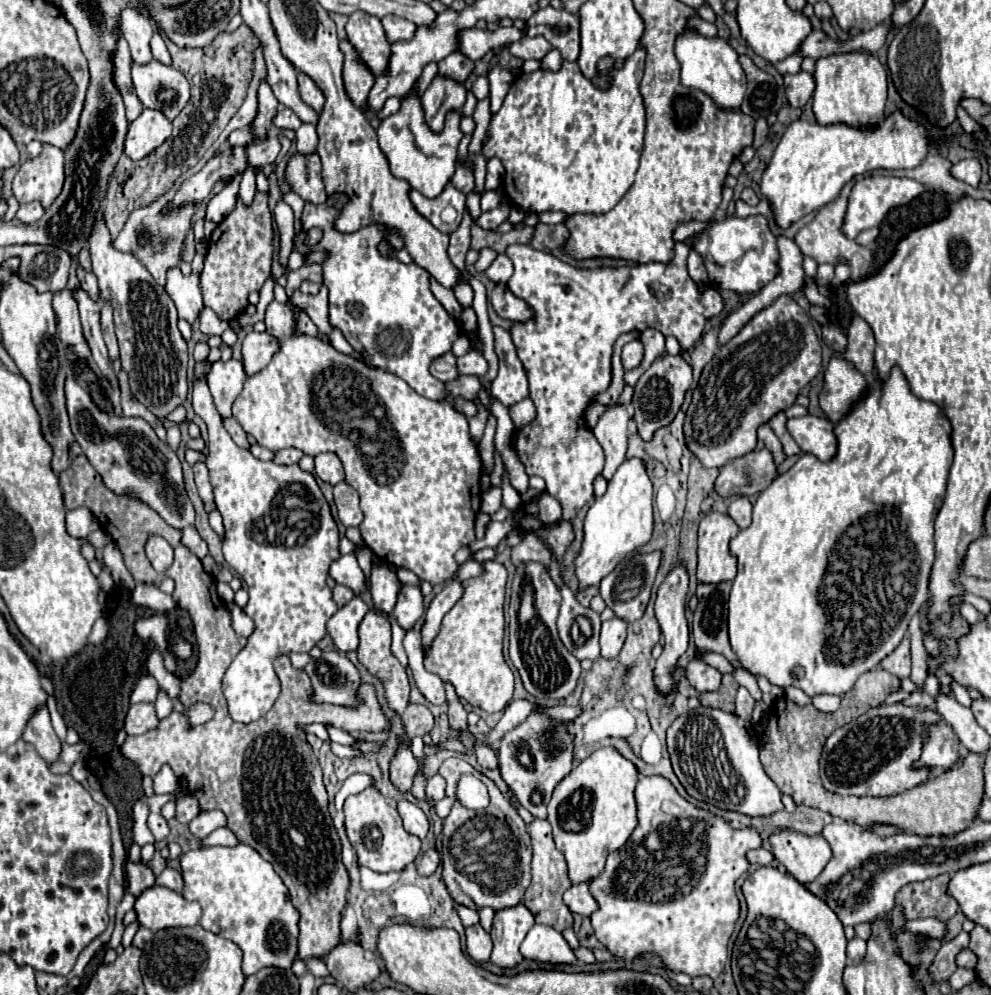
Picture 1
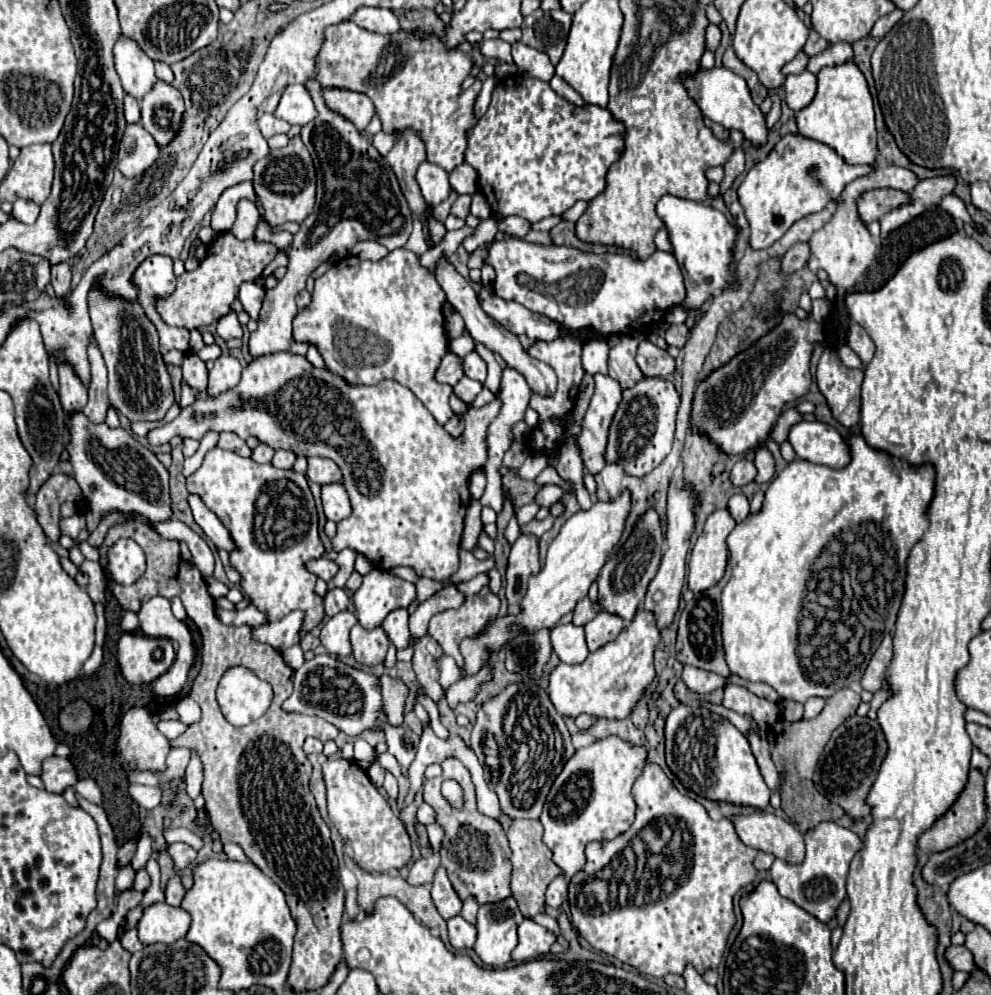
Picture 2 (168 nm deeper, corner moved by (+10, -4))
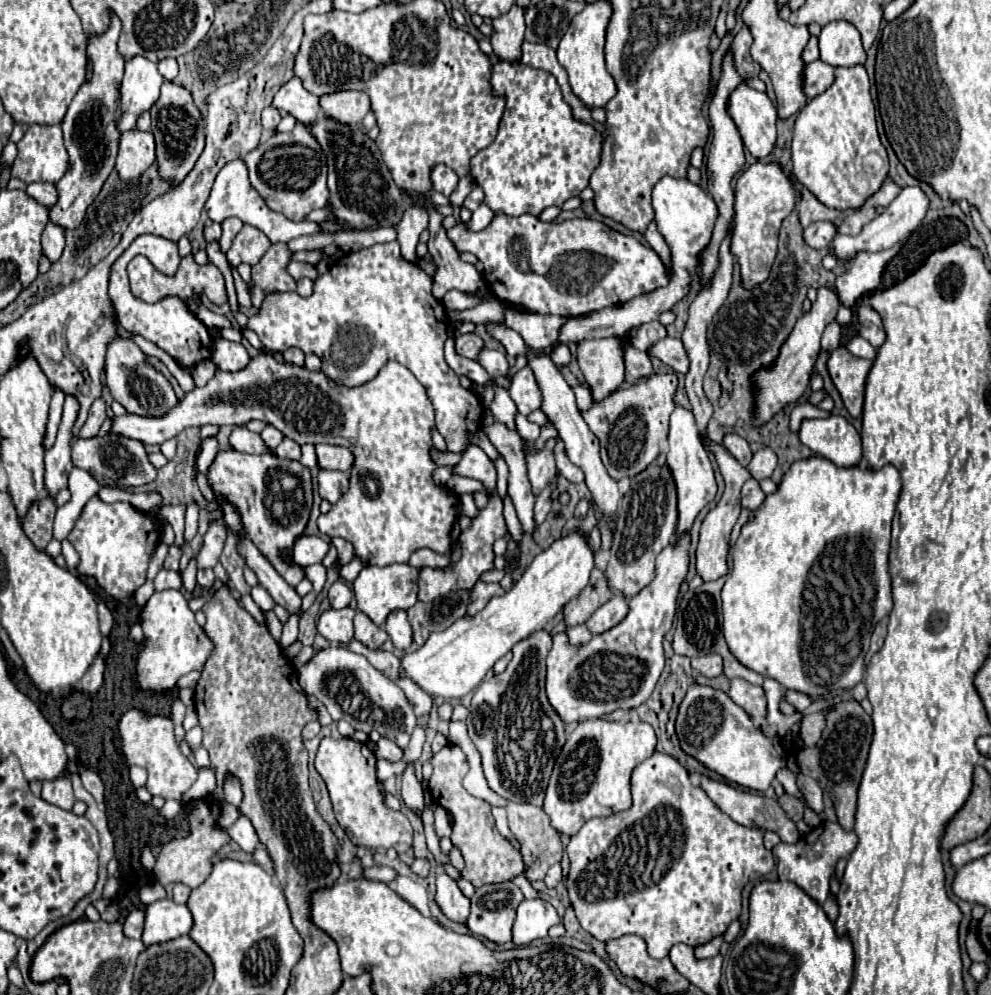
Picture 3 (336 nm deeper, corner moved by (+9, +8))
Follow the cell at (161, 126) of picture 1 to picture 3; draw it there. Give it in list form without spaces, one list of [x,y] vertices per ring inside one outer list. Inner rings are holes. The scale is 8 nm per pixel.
[[[127,132],[121,136],[115,170],[121,180],[139,178],[155,162],[155,140],[151,132]]]

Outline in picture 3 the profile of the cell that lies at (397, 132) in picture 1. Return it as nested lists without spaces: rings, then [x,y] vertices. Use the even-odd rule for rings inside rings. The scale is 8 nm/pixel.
[[[437,164],[431,172],[431,180],[433,180],[433,188],[445,196],[451,196],[451,192],[457,188],[459,176],[447,168],[445,164]]]

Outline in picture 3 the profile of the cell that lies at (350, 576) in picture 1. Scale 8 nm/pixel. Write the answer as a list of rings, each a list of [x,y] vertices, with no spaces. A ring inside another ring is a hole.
[[[299,536],[299,540],[293,546],[293,560],[299,566],[311,566],[325,558],[329,550],[329,544],[323,542],[319,536]]]

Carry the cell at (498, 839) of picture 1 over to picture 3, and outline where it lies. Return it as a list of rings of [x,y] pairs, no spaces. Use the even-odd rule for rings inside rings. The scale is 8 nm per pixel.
[[[447,744],[441,748],[437,754],[431,758],[433,762],[433,774],[429,778],[429,790],[439,806],[443,806],[451,818],[453,818],[453,834],[451,842],[461,850],[465,858],[465,870],[463,878],[469,880],[475,888],[485,886],[485,884],[497,884],[497,882],[507,882],[517,874],[523,874],[523,858],[515,850],[515,846],[505,840],[493,820],[491,806],[485,800],[479,800],[471,796],[463,788],[463,778],[469,772],[469,762],[463,750],[455,744]]]

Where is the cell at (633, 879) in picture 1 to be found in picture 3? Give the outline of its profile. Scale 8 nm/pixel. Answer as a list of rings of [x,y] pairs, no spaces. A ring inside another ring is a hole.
[[[655,752],[651,758],[647,758],[645,762],[641,762],[639,766],[635,766],[633,774],[631,774],[631,792],[633,792],[633,806],[625,812],[615,812],[611,816],[605,816],[605,818],[591,818],[583,824],[583,828],[571,836],[569,844],[567,844],[567,854],[569,854],[569,860],[571,860],[571,868],[569,868],[569,876],[567,876],[567,890],[569,890],[569,900],[571,900],[571,906],[581,922],[581,926],[593,934],[599,942],[605,942],[609,938],[621,938],[625,934],[637,934],[641,936],[645,942],[647,942],[647,950],[649,950],[649,956],[651,958],[665,958],[671,950],[673,944],[687,944],[687,946],[701,946],[709,940],[713,940],[715,936],[723,936],[725,930],[729,928],[729,924],[741,914],[741,888],[743,884],[747,882],[757,882],[761,880],[765,874],[769,874],[773,870],[773,854],[763,846],[763,830],[761,828],[751,828],[751,826],[743,826],[743,824],[737,824],[735,820],[731,820],[725,812],[721,812],[713,800],[699,788],[691,782],[689,778],[689,772],[675,760],[671,758],[669,754],[663,754],[663,752]],[[657,842],[665,842],[667,844],[667,852],[665,854],[651,854],[651,852],[657,852],[653,848],[657,848]]]

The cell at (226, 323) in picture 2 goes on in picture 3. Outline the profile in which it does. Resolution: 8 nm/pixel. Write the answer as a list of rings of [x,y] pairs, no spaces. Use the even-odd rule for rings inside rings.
[[[375,244],[359,252],[343,256],[329,272],[315,280],[313,294],[309,298],[287,298],[287,292],[269,292],[261,308],[249,318],[249,328],[259,336],[267,350],[287,350],[299,348],[303,354],[315,354],[321,358],[323,374],[339,386],[355,388],[373,380],[387,360],[397,360],[407,366],[413,376],[423,384],[427,396],[435,408],[435,426],[445,438],[449,452],[465,454],[469,448],[467,434],[479,430],[483,424],[483,404],[473,390],[459,384],[459,376],[447,366],[443,356],[443,344],[447,340],[447,312],[439,300],[431,294],[433,278],[427,276],[413,262],[401,258],[399,244]]]

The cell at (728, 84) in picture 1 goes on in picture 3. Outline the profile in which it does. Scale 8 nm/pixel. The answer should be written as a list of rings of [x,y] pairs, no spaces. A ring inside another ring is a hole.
[[[741,84],[731,94],[731,118],[735,120],[745,148],[751,156],[763,160],[771,154],[777,140],[777,108],[765,92]]]

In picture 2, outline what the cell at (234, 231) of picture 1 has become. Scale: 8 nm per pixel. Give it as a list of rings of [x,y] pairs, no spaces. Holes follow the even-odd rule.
[[[222,232],[216,236],[214,242],[208,244],[208,252],[200,266],[190,272],[178,276],[178,286],[174,294],[166,300],[158,300],[156,308],[166,324],[170,326],[184,326],[188,330],[208,328],[212,322],[220,320],[230,312],[232,302],[238,296],[238,288],[242,282],[256,282],[262,274],[264,266],[274,260],[278,248],[270,242],[238,240],[232,232]]]

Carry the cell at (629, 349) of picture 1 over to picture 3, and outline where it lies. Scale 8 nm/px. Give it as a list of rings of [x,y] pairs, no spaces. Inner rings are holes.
[[[627,348],[625,352],[625,382],[635,384],[641,378],[647,378],[653,374],[653,366],[647,352],[641,352],[637,348]]]

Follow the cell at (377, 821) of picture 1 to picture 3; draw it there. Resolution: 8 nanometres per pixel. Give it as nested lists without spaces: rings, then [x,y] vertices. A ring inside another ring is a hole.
[[[323,738],[315,756],[315,770],[327,784],[335,818],[353,844],[371,850],[395,848],[397,852],[407,852],[411,848],[413,828],[403,812],[385,808],[383,796],[377,788],[375,754],[367,744],[355,742],[351,738]]]

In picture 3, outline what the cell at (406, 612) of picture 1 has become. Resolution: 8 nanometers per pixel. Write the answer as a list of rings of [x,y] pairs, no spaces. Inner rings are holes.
[[[395,610],[395,612],[391,612],[391,616],[387,616],[385,630],[387,630],[389,638],[393,640],[395,648],[399,648],[399,650],[407,650],[407,648],[413,646],[411,624],[409,624],[407,614],[405,614],[403,610]]]

